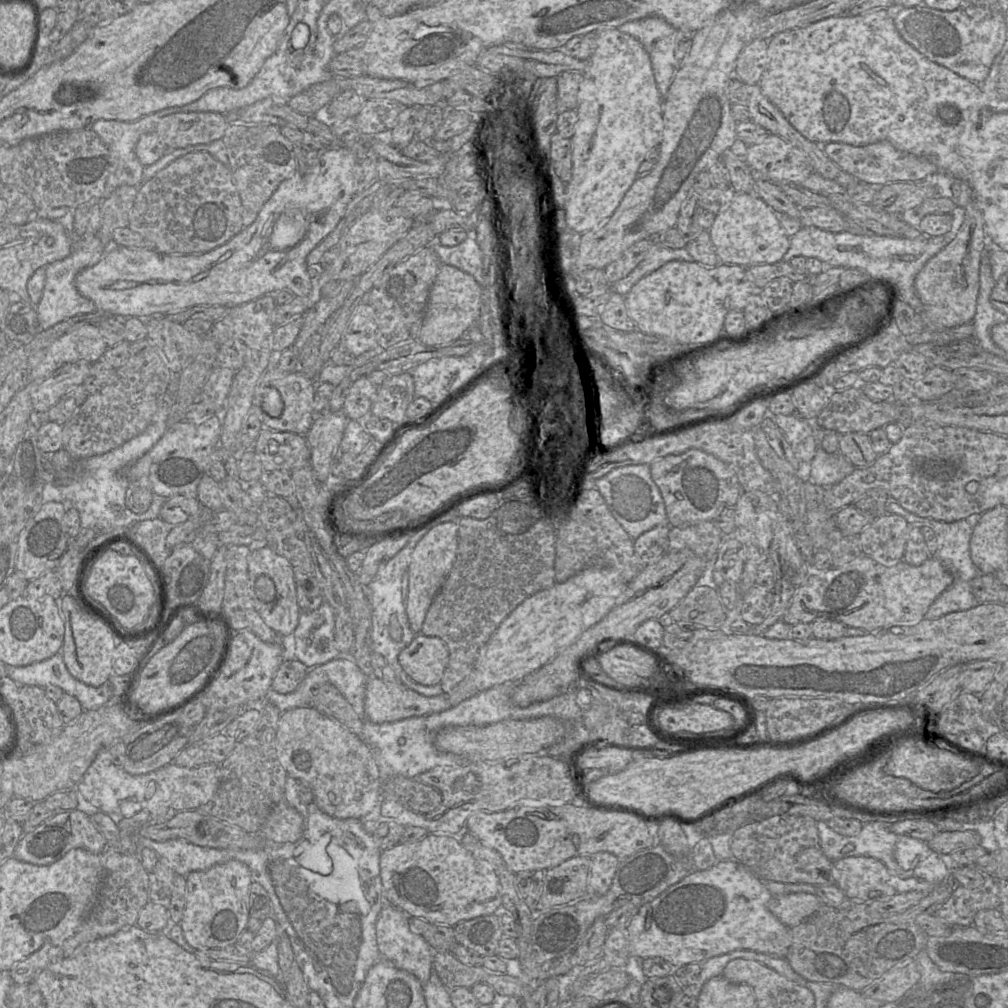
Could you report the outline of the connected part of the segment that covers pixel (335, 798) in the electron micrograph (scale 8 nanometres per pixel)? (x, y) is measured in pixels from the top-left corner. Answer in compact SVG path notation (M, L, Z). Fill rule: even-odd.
M301 707L283 712L278 721L275 747L288 776L306 783L311 788L317 807L329 816L338 819L364 819L382 802L382 783L371 749L344 725L315 708Z

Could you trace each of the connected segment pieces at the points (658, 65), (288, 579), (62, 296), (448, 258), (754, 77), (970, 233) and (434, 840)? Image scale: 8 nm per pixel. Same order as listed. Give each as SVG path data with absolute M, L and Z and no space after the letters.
M658 16L630 21L617 28L633 36L645 48L657 87L664 97L677 71L675 41L678 30Z
M258 545L252 547L248 557L248 575L250 597L264 622L280 636L293 634L301 614L297 602L293 566L269 546Z
M98 236L74 238L71 253L66 258L46 266L43 294L40 302L35 306L41 330L47 330L74 316L93 313L97 310L95 304L77 290L75 278L81 270L97 264L109 247Z
M468 233L468 237L456 246L448 247L435 241L431 247L442 265L454 266L472 275L481 288L482 296L482 290L486 288L486 276L483 271L482 252L473 233Z
M754 39L737 57L736 77L746 85L758 85L768 63L768 40Z
M972 200L967 206L963 208L960 207L960 209L963 210L963 222L956 236L938 254L932 257L924 265L924 267L917 274L915 282L914 282L916 293L924 306L924 324L926 328L934 327L934 328L940 328L940 329L950 329L950 328L955 328L955 327L972 322L975 316L975 313L976 313L976 306L977 306L977 300L978 300L978 294L979 294L979 286L980 286L979 271L980 271L980 261L981 261L982 252L984 250L988 251L989 257L990 257L990 252L992 250L1000 249L1000 248L997 248L992 242L989 242L989 238L985 234L985 223L984 223L983 215L982 215L981 210L979 209L979 206L976 200Z
M429 833L412 843L398 843L383 850L380 855L380 876L386 901L407 915L430 923L454 927L473 918L498 913L502 910L499 879L495 870L486 862L476 859L456 838Z

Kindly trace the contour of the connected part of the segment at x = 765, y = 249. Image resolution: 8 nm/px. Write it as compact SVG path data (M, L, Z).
M735 193L732 200L716 214L708 232L721 263L728 265L751 267L781 262L790 246L790 238L781 226L779 214L753 193Z

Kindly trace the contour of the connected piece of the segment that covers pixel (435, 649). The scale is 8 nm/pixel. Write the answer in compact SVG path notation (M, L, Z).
M416 634L398 656L407 675L415 682L434 686L440 683L449 659L446 643L438 637Z

